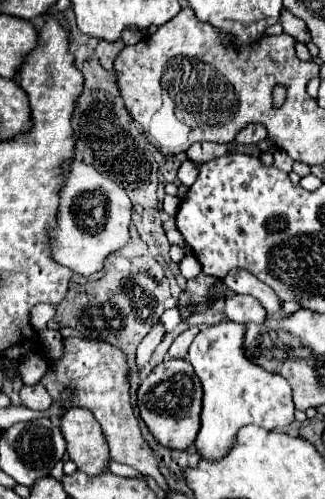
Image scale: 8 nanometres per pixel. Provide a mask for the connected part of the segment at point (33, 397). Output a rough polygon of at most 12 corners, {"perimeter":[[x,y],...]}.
{"perimeter":[[41,383],[23,385],[23,405],[47,411],[53,403]]}

